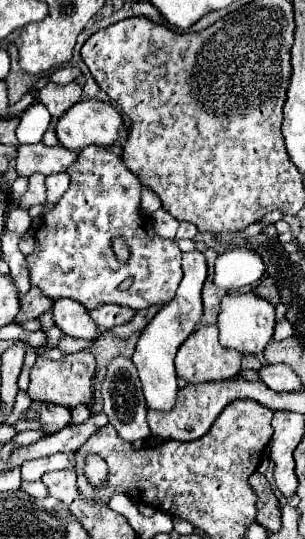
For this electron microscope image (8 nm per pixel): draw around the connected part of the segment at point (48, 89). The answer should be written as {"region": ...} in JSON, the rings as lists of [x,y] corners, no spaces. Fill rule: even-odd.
{"region":[[[72,81],[68,85],[58,85],[58,83],[48,83],[44,89],[40,89],[38,95],[40,103],[48,107],[50,115],[54,119],[58,119],[60,115],[64,115],[72,105],[76,105],[82,99],[82,87]]]}

